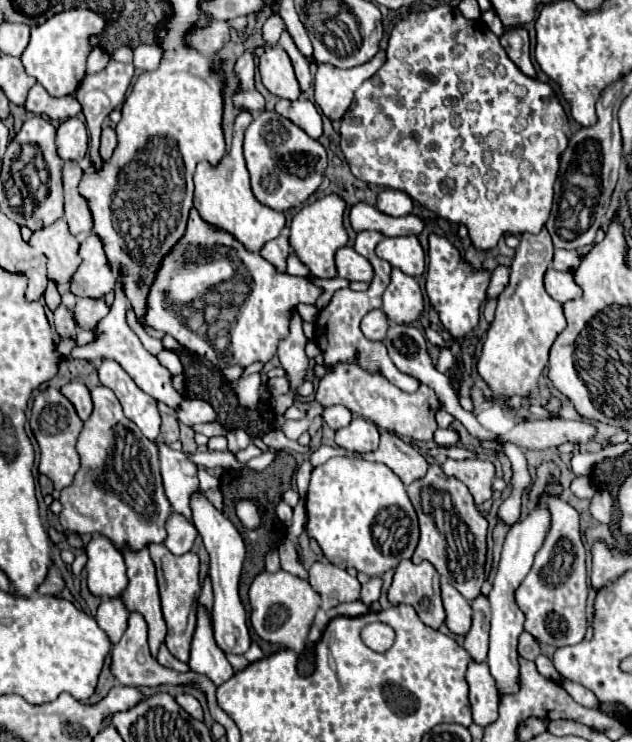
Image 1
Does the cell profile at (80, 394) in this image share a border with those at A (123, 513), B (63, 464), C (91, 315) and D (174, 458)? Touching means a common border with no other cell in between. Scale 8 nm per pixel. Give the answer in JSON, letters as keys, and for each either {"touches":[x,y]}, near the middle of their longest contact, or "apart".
{"A":{"touches":[92,402]},"B":{"touches":[72,404]},"C":"apart","D":"apart"}

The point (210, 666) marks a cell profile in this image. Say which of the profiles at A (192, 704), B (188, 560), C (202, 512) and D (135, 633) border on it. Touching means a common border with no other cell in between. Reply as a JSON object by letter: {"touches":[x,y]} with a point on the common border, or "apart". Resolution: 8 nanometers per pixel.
{"A":"apart","B":{"touches":[193,634]},"C":{"touches":[215,640]},"D":{"touches":[205,675]}}

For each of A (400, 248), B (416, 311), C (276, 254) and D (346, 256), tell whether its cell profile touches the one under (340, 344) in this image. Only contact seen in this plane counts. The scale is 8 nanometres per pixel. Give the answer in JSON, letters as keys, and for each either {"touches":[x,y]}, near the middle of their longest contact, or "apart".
{"A":{"touches":[379,256]},"B":{"touches":[386,288]},"C":"apart","D":{"touches":[368,260]}}

